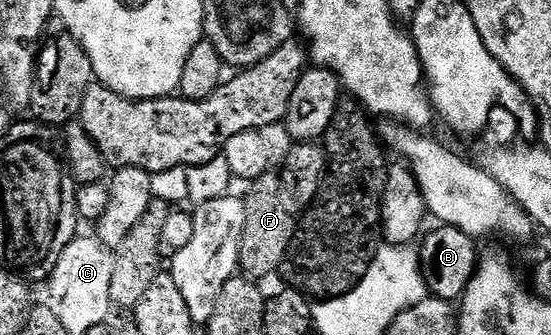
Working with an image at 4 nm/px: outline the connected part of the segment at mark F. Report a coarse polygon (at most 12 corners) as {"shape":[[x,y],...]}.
{"shape":[[269,170],[247,185],[239,267],[279,273],[298,205]]}

